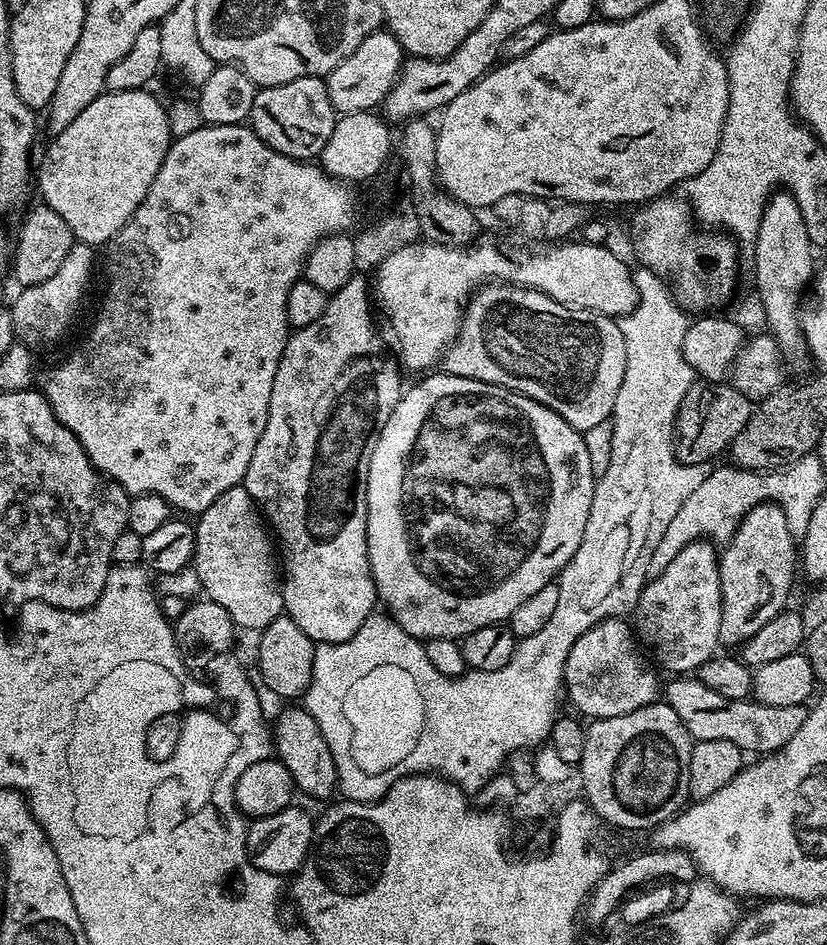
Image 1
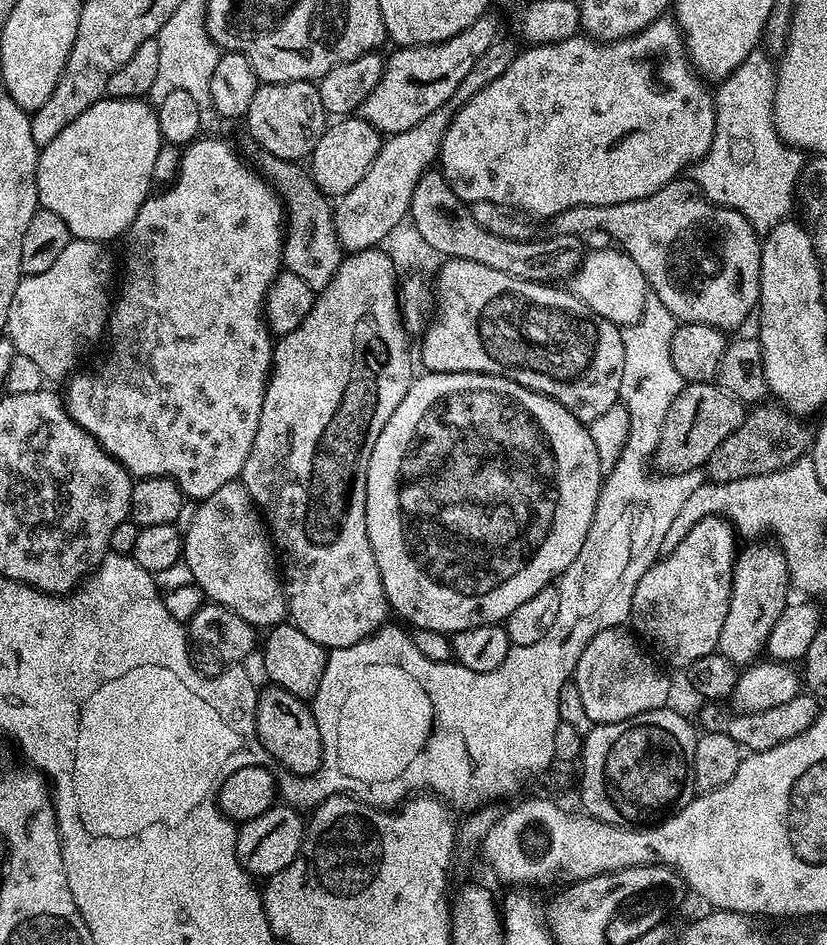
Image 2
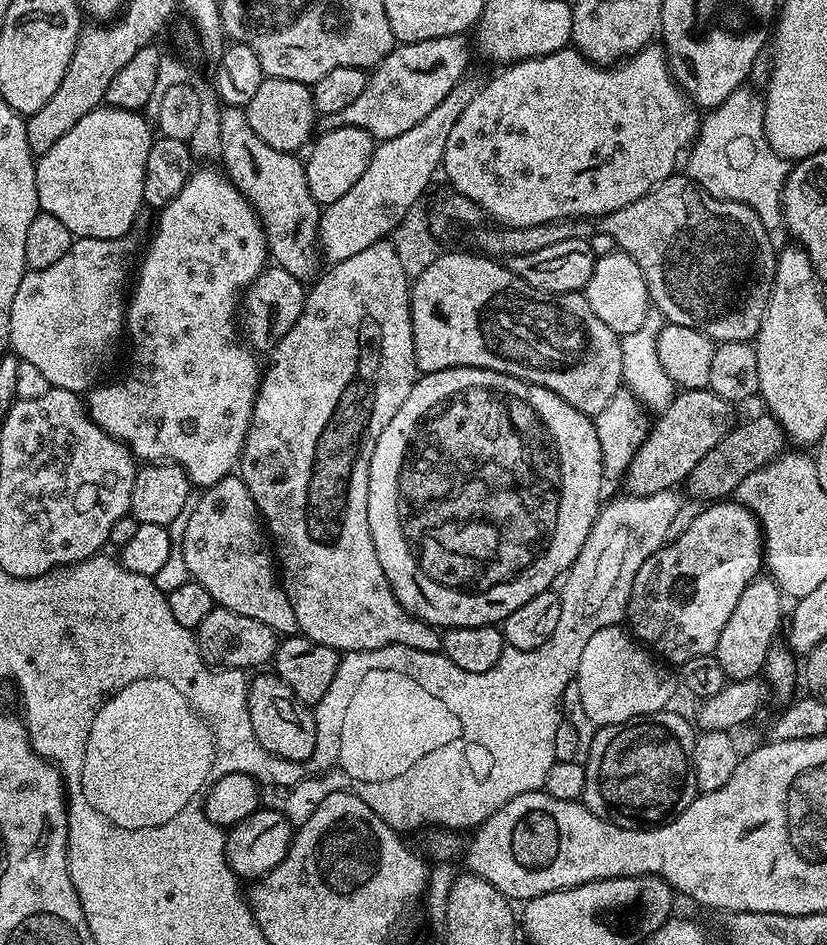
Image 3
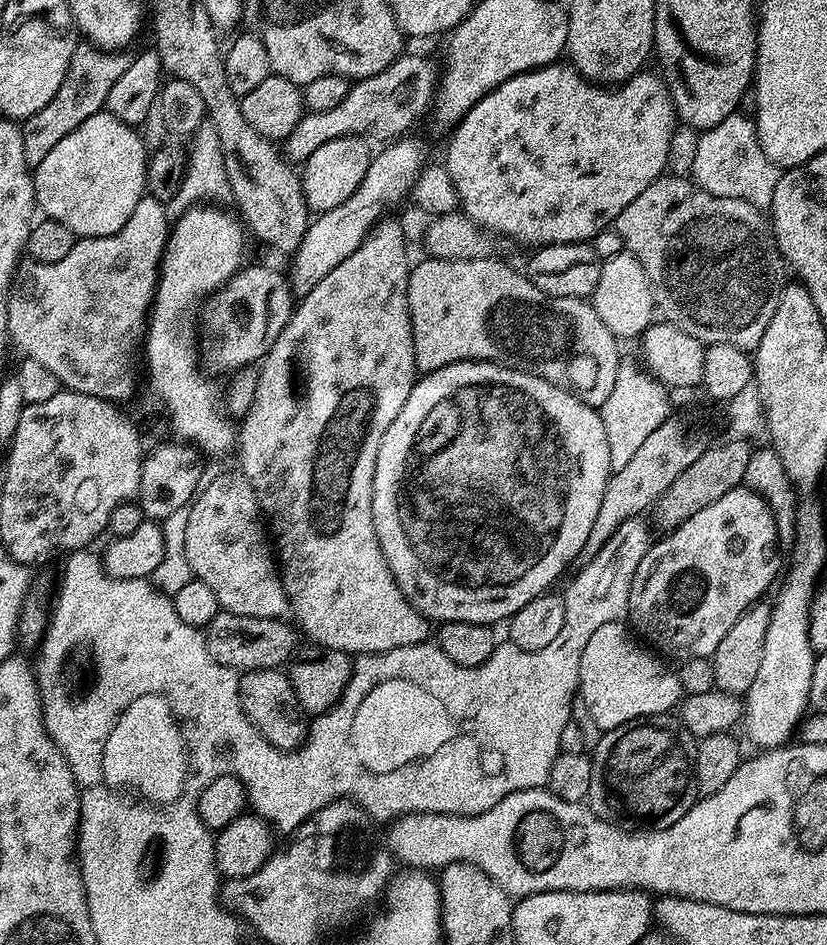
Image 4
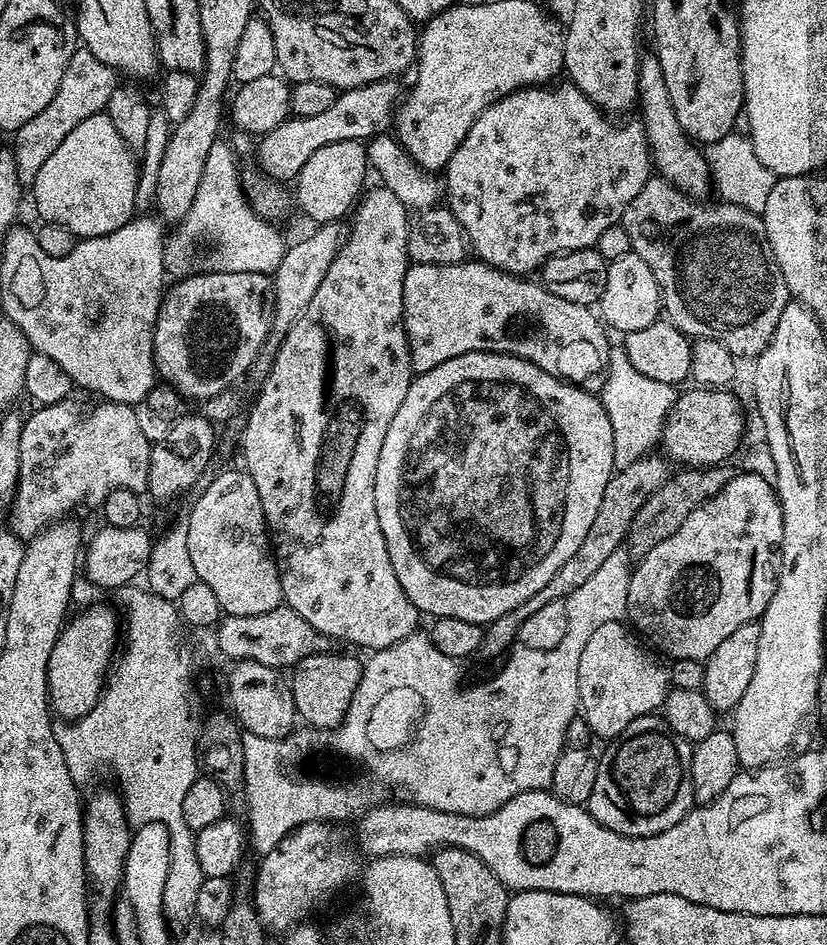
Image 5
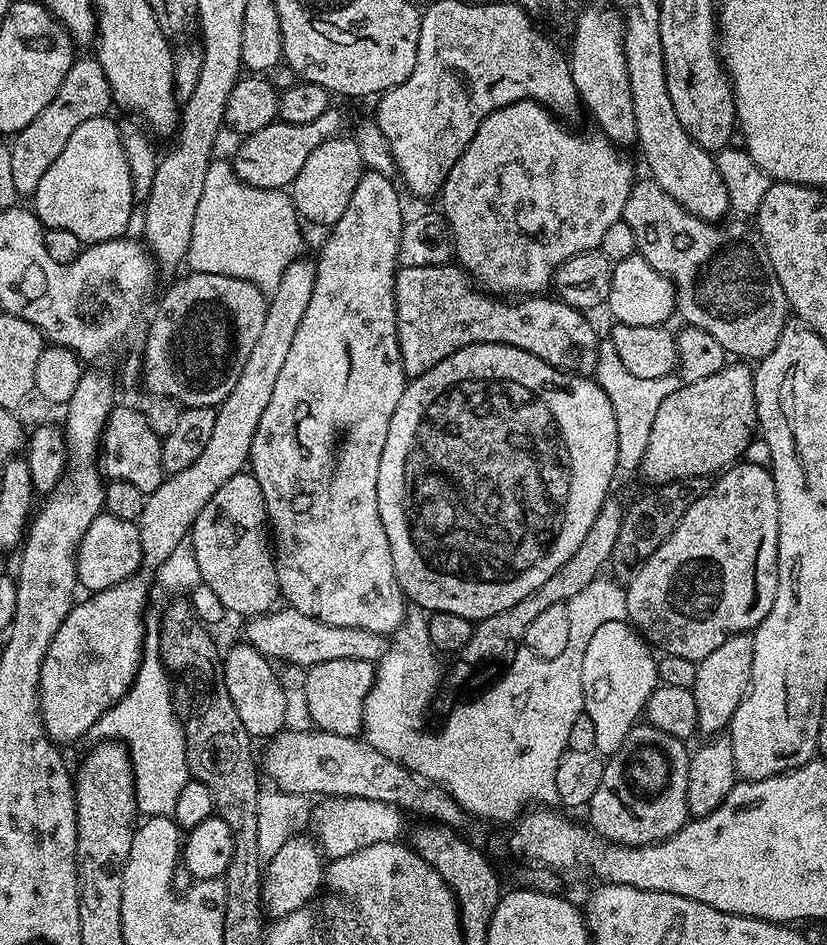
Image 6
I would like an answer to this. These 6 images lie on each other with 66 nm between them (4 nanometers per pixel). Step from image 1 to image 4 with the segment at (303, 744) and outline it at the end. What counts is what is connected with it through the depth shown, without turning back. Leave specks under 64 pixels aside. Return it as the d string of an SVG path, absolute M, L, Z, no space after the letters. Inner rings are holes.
M259 668L253 672L244 672L240 676L238 703L252 727L257 728L260 735L269 740L275 748L291 752L304 743L310 724L294 694L292 684L280 668Z

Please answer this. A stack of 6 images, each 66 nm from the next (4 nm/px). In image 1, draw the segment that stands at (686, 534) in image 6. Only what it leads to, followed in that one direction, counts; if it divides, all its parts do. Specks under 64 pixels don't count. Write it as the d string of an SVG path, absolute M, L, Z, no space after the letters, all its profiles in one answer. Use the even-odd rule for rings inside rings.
M695 540L693 544L687 544L682 550L674 556L674 562L670 562L670 566L666 566L666 570L662 570L658 575L651 577L648 583L644 585L642 594L636 603L636 610L634 613L634 632L638 637L639 643L652 651L651 659L661 664L666 671L672 672L668 674L692 674L695 673L702 666L702 662L711 660L713 656L717 655L718 649L721 647L720 643L720 627L722 626L722 582L720 581L720 558L717 549L712 549L713 545L708 540Z

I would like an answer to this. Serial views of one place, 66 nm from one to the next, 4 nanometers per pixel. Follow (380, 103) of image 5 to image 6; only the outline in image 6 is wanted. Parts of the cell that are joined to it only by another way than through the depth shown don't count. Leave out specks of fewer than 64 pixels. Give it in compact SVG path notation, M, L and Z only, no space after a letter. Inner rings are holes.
M330 106L314 122L302 122L301 124L285 124L277 122L270 126L262 126L254 134L243 137L239 141L240 149L236 152L236 157L231 157L230 163L236 171L236 177L242 182L246 182L255 188L279 188L287 189L298 178L298 170L306 163L306 158L322 146L322 142L331 140L334 136L341 135L344 124L344 116Z

